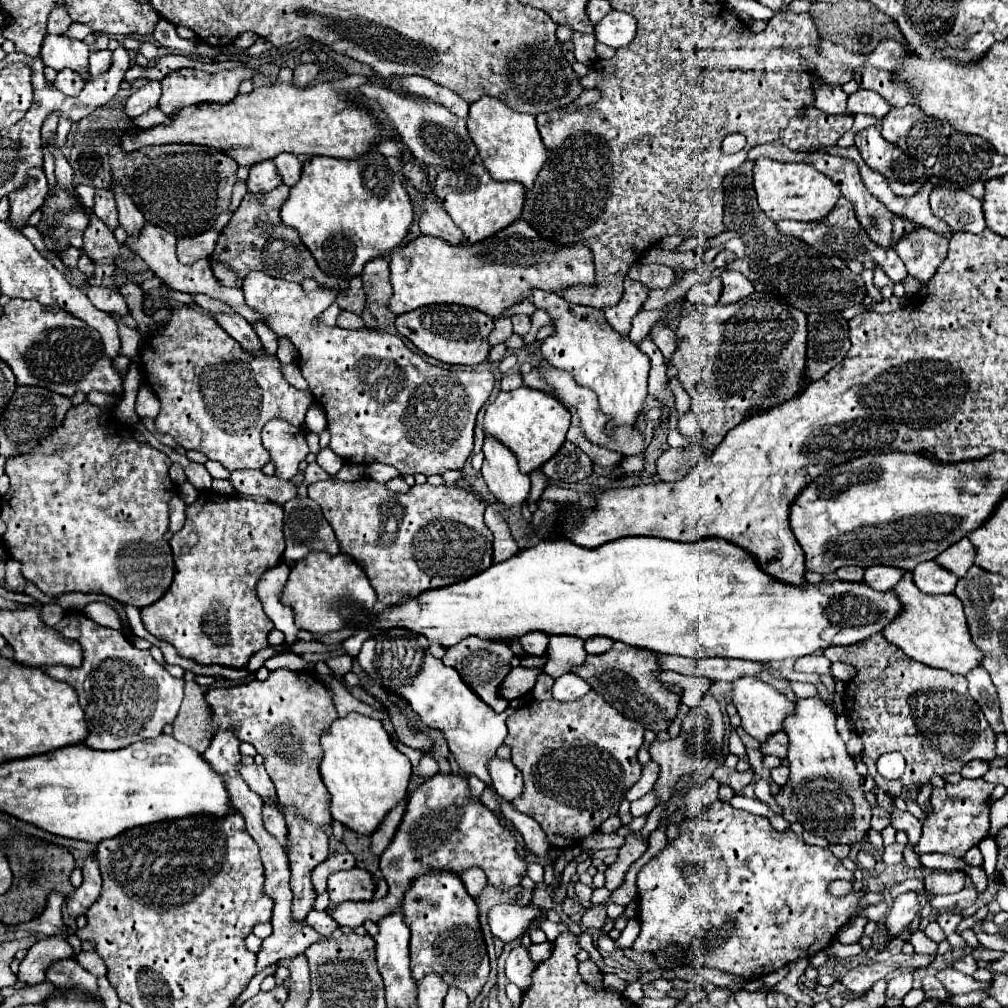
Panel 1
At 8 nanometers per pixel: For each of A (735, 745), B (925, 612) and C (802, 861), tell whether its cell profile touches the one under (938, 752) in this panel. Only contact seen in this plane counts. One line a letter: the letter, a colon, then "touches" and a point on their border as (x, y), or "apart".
A: apart
B: touches (920, 661)
C: apart

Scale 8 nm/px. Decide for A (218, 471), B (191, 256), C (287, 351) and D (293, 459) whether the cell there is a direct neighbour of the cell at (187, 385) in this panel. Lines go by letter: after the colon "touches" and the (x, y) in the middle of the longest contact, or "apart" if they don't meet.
A: touches (219, 463)
B: apart
C: touches (279, 359)
D: touches (264, 425)

